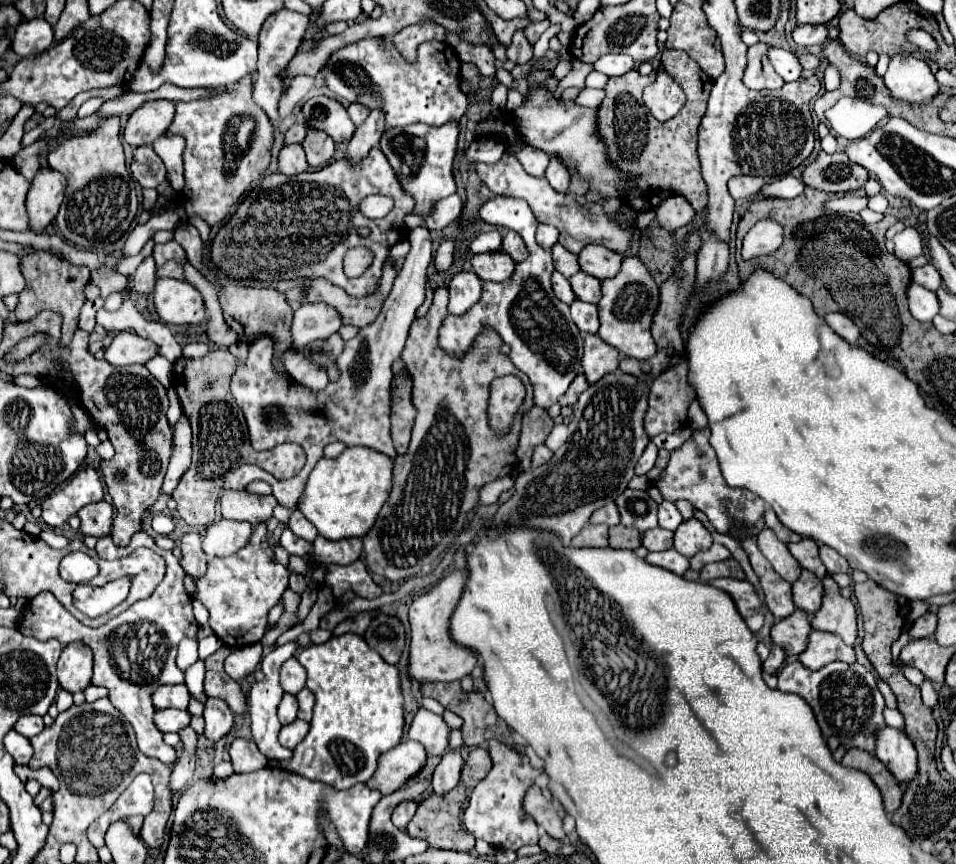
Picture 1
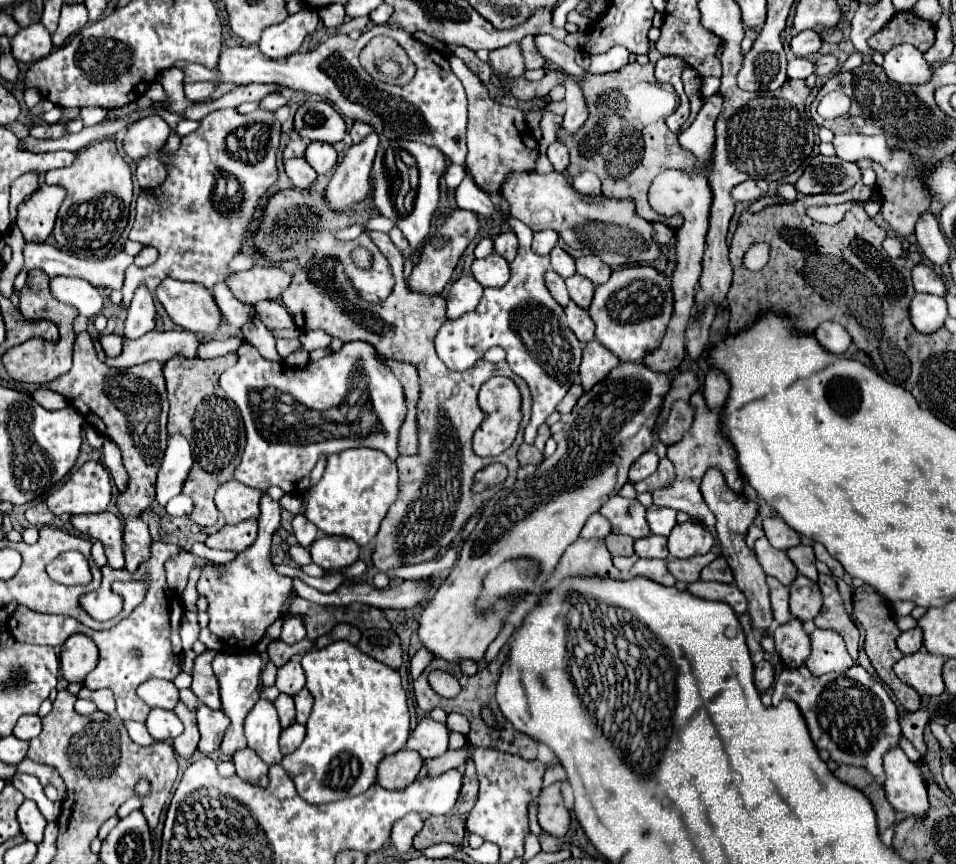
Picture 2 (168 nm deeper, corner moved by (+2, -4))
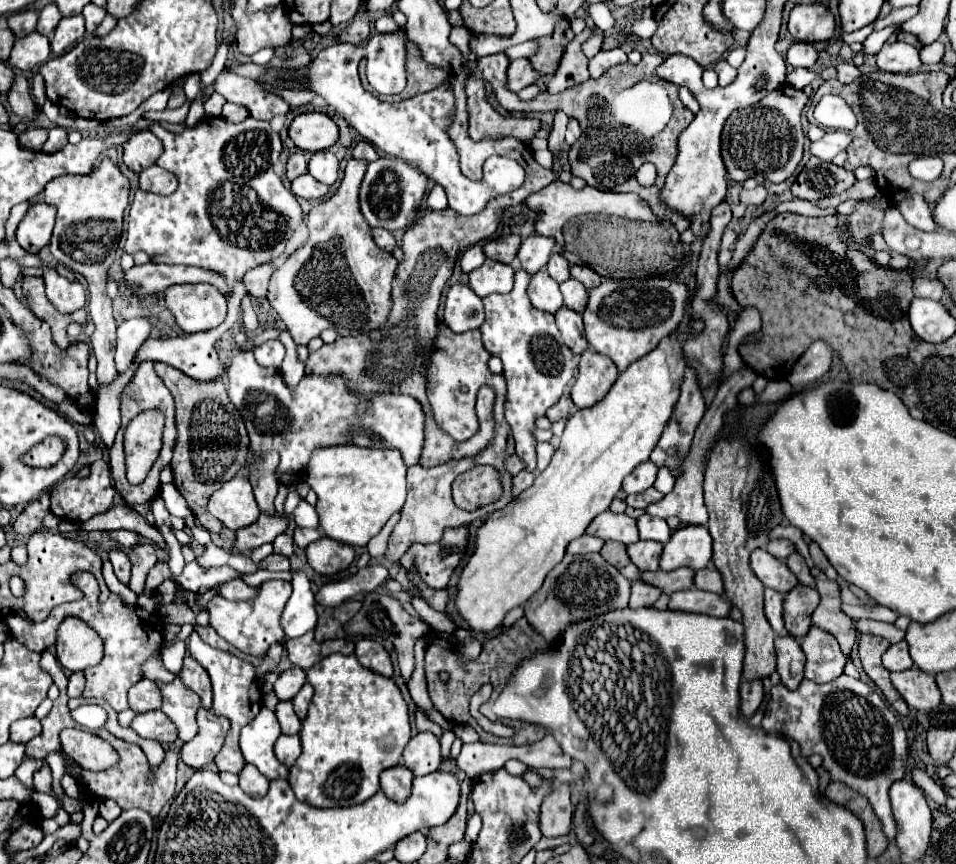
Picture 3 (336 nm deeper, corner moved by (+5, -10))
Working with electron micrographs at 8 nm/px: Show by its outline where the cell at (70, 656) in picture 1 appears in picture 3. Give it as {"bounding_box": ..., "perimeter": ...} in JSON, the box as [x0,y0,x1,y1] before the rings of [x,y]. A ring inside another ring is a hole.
{"bounding_box":[56,617,104,673],"perimeter":[[[68,617],[58,627],[56,639],[56,659],[58,663],[76,673],[88,667],[94,667],[102,661],[104,643],[86,623],[80,619]]]}

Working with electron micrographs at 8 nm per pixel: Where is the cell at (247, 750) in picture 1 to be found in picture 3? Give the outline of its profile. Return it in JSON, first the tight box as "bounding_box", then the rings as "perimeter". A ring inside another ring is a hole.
{"bounding_box":[240,763,268,797],"perimeter":[[[246,763],[240,773],[240,787],[252,797],[262,797],[268,791],[268,779],[254,765]]]}

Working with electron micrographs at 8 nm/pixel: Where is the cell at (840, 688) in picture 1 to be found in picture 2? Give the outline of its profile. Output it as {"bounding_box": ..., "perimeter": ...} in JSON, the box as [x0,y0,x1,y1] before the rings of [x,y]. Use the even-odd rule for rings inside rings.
{"bounding_box":[773,665,901,785],"perimeter":[[[805,665],[799,669],[785,669],[775,681],[773,705],[779,705],[783,699],[797,703],[817,749],[827,749],[831,759],[837,765],[855,765],[855,767],[867,769],[875,777],[875,781],[879,785],[883,785],[883,781],[885,781],[883,755],[889,749],[897,747],[899,739],[901,739],[899,713],[897,713],[897,705],[893,703],[893,699],[885,691],[885,687],[881,683],[877,683],[861,665],[853,665],[845,673],[827,673],[821,677],[815,677]]]}

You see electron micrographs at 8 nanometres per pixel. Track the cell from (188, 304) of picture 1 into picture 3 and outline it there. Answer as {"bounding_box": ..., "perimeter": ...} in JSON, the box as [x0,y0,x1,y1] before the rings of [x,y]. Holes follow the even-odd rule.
{"bounding_box":[164,283,226,333],"perimeter":[[[210,283],[172,285],[164,291],[164,301],[186,333],[214,329],[226,319],[226,297]]]}

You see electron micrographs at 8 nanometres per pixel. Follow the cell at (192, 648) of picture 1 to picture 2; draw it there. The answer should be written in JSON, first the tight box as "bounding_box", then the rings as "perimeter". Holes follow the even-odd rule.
{"bounding_box":[181,613,199,649],"perimeter":[[[185,613],[181,619],[181,641],[183,649],[191,649],[193,643],[199,637],[199,623],[197,623],[197,613]]]}

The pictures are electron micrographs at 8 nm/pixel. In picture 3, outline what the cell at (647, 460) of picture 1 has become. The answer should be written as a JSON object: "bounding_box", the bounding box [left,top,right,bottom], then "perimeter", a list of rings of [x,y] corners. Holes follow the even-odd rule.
{"bounding_box":[622,461,658,493],"perimeter":[[[646,461],[646,463],[640,463],[622,483],[622,489],[624,493],[642,493],[646,491],[648,487],[654,485],[656,481],[656,473],[658,473],[658,467],[652,463],[652,461]]]}

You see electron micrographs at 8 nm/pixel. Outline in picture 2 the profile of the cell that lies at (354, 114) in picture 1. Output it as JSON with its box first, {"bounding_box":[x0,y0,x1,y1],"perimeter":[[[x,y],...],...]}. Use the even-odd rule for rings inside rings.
{"bounding_box":[351,123,373,143],"perimeter":[[[353,123],[353,127],[351,127],[351,139],[353,139],[353,143],[359,143],[359,141],[363,141],[367,135],[371,135],[373,133],[373,127],[371,125],[365,125],[365,123]]]}

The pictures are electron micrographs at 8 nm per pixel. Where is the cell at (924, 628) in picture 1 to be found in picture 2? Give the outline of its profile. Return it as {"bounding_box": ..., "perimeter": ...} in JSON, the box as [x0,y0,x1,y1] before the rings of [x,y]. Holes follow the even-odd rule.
{"bounding_box":[897,629,923,655],"perimeter":[[[911,629],[911,631],[905,631],[897,637],[897,649],[903,653],[903,655],[913,655],[917,651],[921,651],[923,647],[923,641],[921,641],[921,629]]]}

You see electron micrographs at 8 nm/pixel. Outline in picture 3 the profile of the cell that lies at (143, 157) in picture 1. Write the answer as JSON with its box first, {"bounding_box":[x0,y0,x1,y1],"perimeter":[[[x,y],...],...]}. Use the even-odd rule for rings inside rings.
{"bounding_box":[140,165,178,195],"perimeter":[[[152,165],[140,173],[140,189],[142,191],[170,195],[176,189],[176,185],[178,185],[176,177],[158,165]]]}

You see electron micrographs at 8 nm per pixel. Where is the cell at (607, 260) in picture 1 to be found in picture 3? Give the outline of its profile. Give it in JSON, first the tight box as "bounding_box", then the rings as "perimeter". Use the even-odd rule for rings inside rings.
{"bounding_box":[570,265,600,289],"perimeter":[[[572,265],[570,267],[570,275],[574,277],[574,279],[578,279],[586,289],[594,289],[594,287],[598,287],[600,285],[600,275],[594,271],[594,269],[590,269],[590,267],[580,267],[580,265]]]}

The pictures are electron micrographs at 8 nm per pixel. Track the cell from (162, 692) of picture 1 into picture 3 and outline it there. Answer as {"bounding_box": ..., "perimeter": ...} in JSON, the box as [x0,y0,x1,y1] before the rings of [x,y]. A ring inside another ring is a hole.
{"bounding_box":[128,679,162,713],"perimeter":[[[142,679],[140,683],[136,683],[128,691],[128,703],[136,713],[146,713],[146,711],[160,709],[162,707],[160,687],[150,679]]]}

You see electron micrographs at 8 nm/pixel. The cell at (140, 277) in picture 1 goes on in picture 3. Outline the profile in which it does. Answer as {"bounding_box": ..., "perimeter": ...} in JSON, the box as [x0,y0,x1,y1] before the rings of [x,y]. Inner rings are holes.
{"bounding_box":[116,317,152,371],"perimeter":[[[134,317],[118,325],[118,347],[116,347],[116,367],[126,371],[132,363],[138,347],[148,339],[152,323],[148,317]]]}

